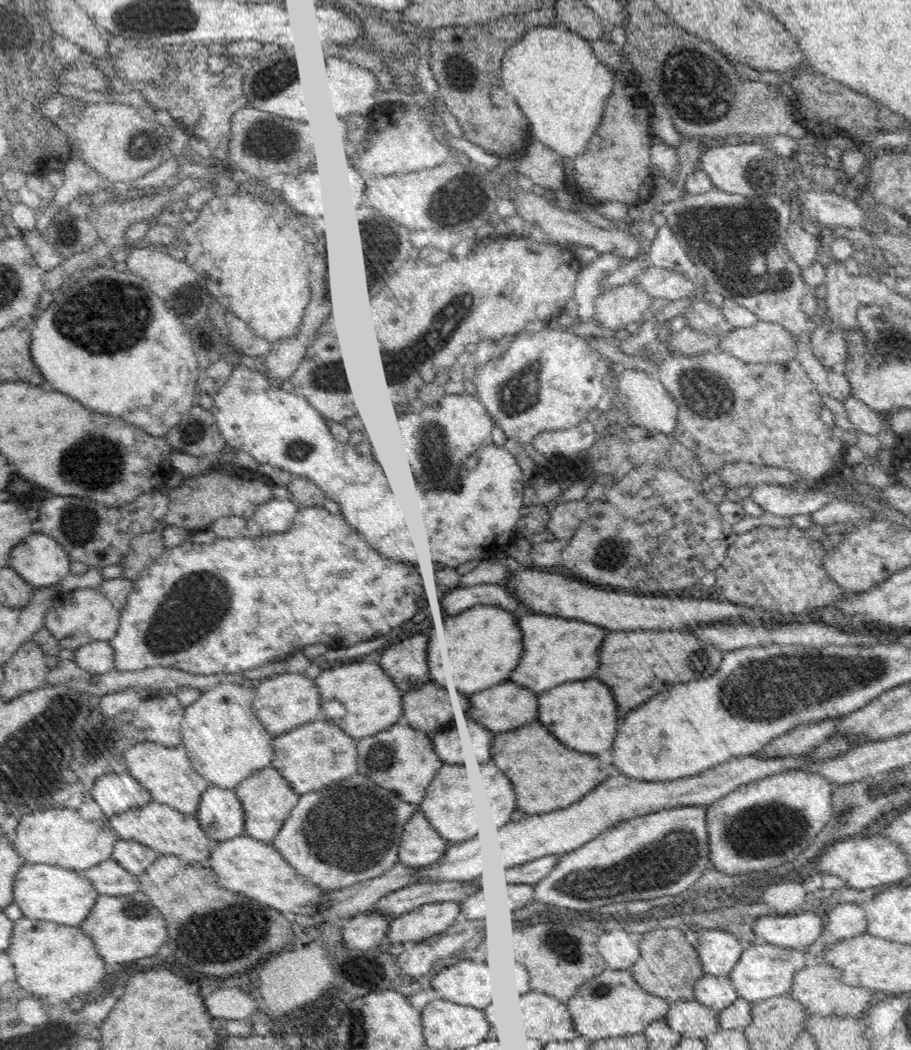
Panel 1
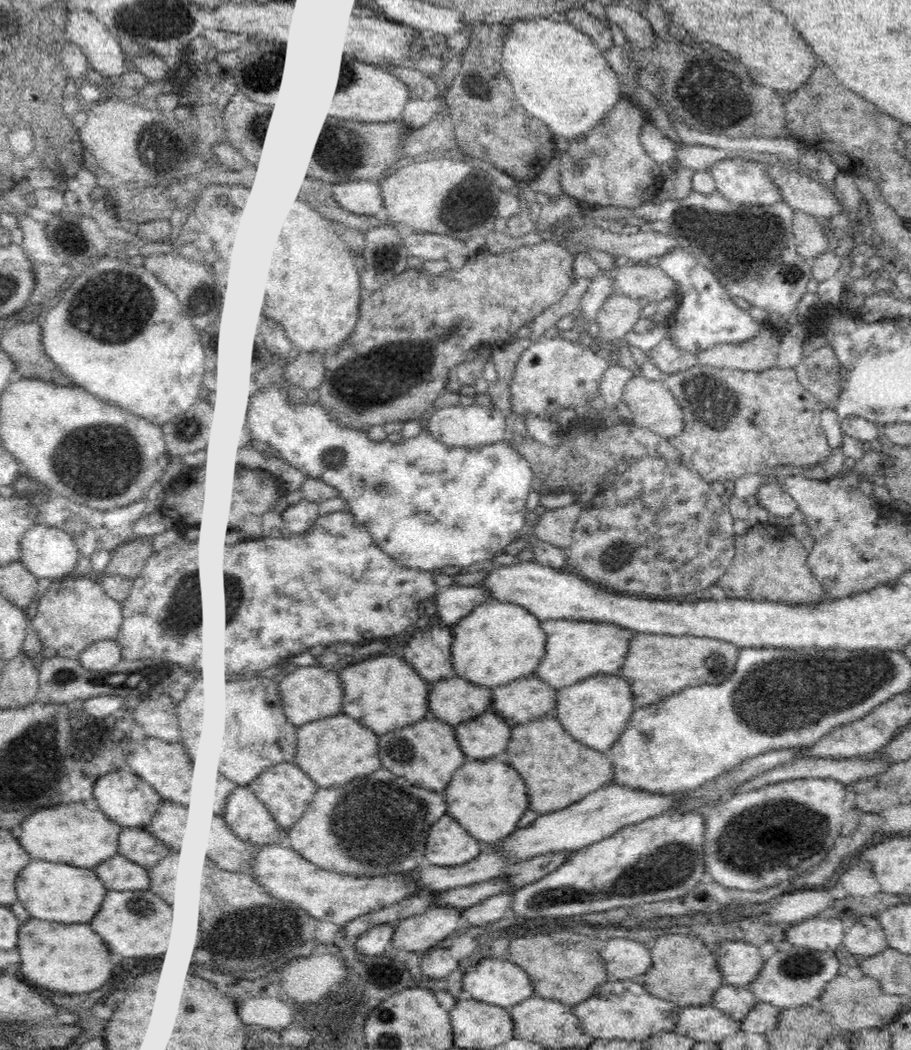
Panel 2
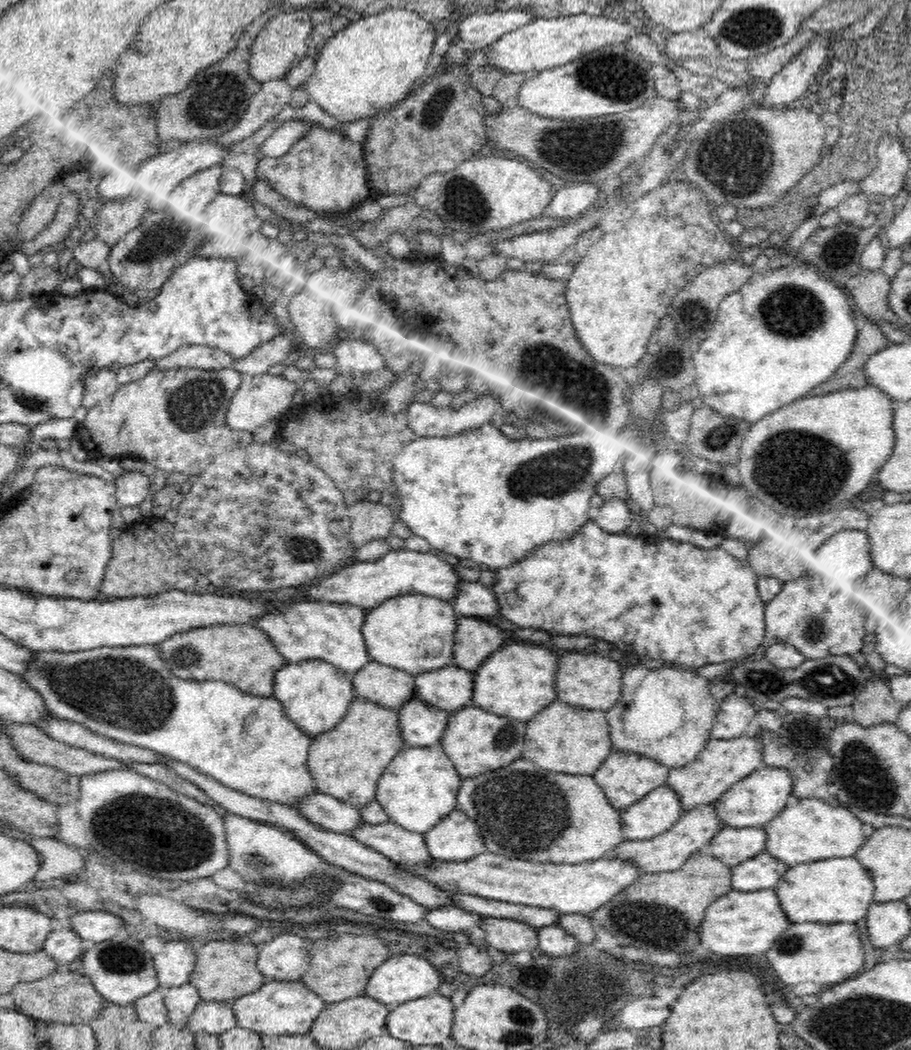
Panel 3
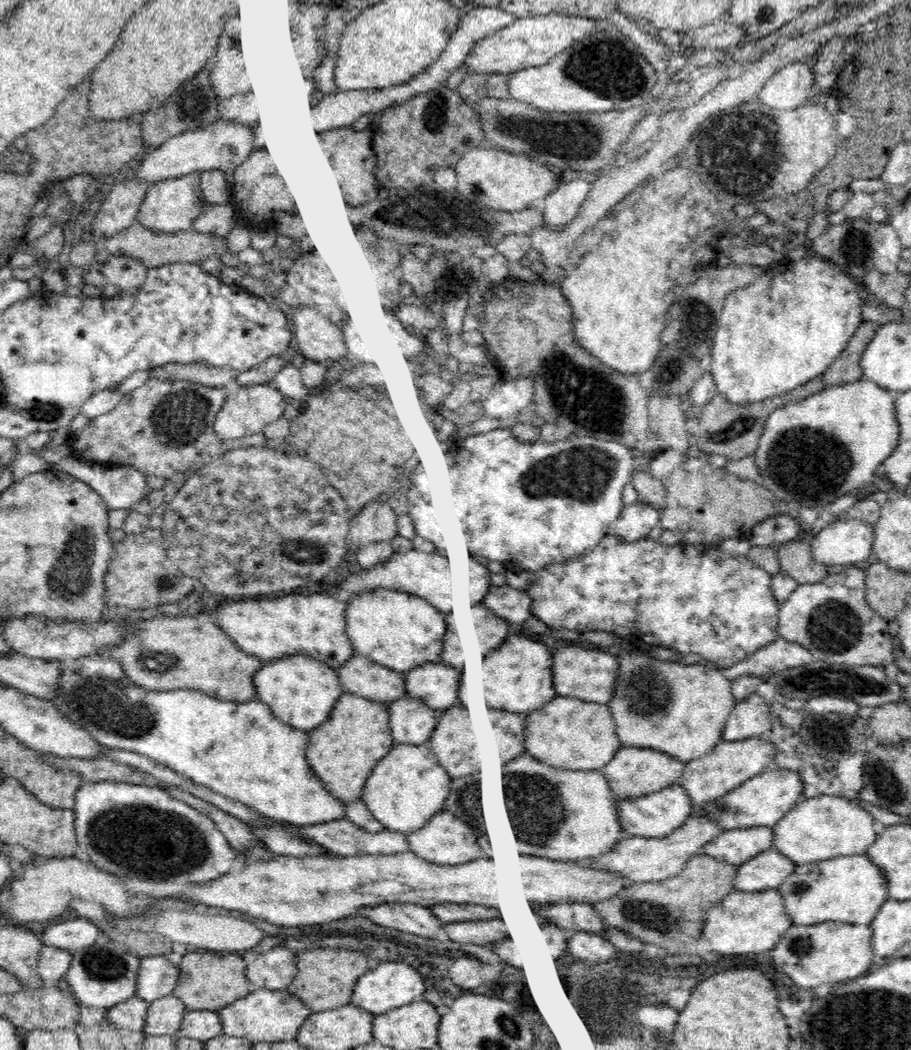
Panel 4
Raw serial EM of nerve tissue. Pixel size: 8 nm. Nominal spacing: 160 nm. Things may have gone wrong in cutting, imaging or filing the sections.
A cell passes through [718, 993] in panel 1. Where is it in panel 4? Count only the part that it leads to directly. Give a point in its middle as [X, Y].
[163, 1016]

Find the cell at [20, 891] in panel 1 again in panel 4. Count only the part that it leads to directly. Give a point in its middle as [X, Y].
[848, 889]

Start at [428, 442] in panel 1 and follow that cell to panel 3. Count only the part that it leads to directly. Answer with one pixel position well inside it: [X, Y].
[424, 421]

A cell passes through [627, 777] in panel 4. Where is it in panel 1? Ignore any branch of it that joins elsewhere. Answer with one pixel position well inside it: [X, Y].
[268, 800]

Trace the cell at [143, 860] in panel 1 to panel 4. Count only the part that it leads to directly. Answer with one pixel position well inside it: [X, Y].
[735, 847]

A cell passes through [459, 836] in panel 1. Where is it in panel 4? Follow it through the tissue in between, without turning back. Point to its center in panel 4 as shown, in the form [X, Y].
[405, 788]

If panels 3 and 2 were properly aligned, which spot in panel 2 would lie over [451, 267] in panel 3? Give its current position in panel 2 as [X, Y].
[481, 266]

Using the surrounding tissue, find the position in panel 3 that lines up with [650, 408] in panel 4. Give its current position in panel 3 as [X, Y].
[639, 417]

